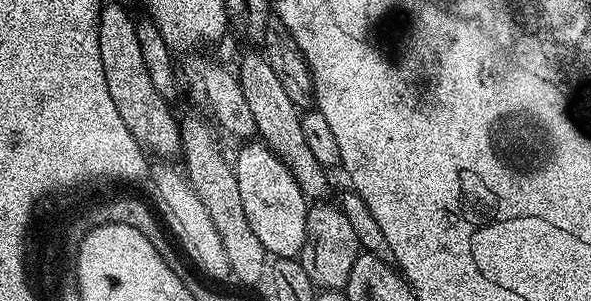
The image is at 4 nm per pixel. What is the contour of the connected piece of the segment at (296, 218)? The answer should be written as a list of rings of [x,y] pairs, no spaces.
[[[246,141],[241,146],[242,148],[238,151],[238,160],[235,158],[232,166],[236,173],[236,185],[240,185],[240,202],[244,204],[244,213],[256,232],[256,238],[271,256],[280,259],[301,256],[306,232],[306,208],[308,206],[306,194],[296,185],[296,177],[292,177],[288,165],[284,165],[284,161],[280,161],[277,153],[270,150],[265,143]]]

